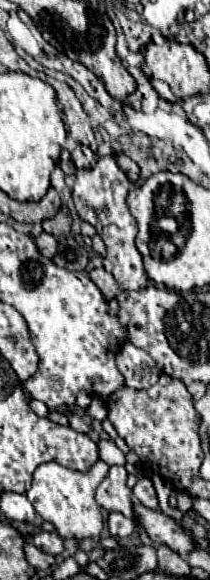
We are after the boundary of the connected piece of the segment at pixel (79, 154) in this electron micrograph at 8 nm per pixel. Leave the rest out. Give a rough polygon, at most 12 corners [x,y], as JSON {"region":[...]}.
{"region":[[77,146],[71,159],[77,169],[91,168],[95,153],[87,146]]}

